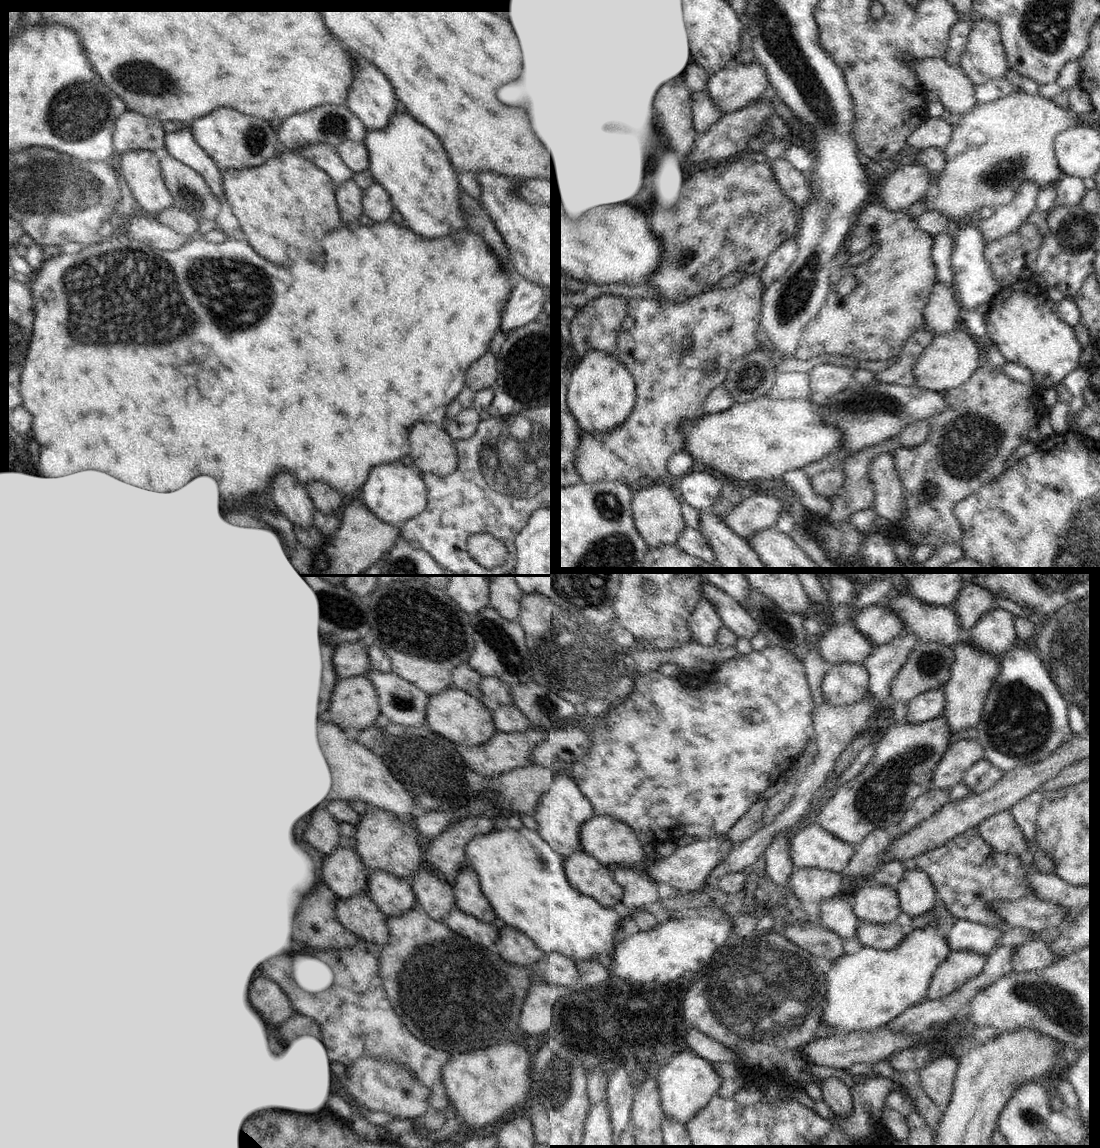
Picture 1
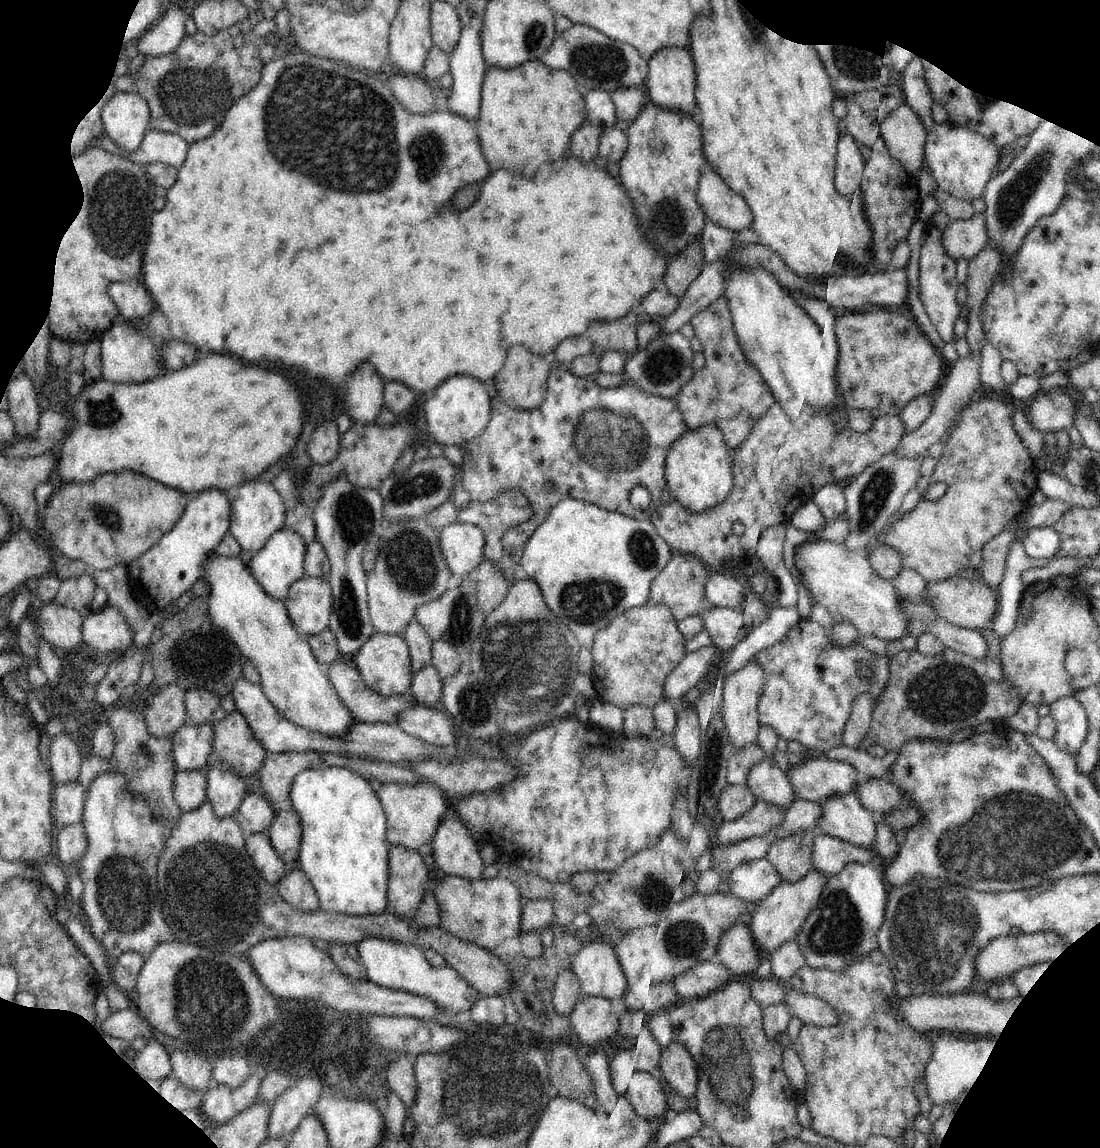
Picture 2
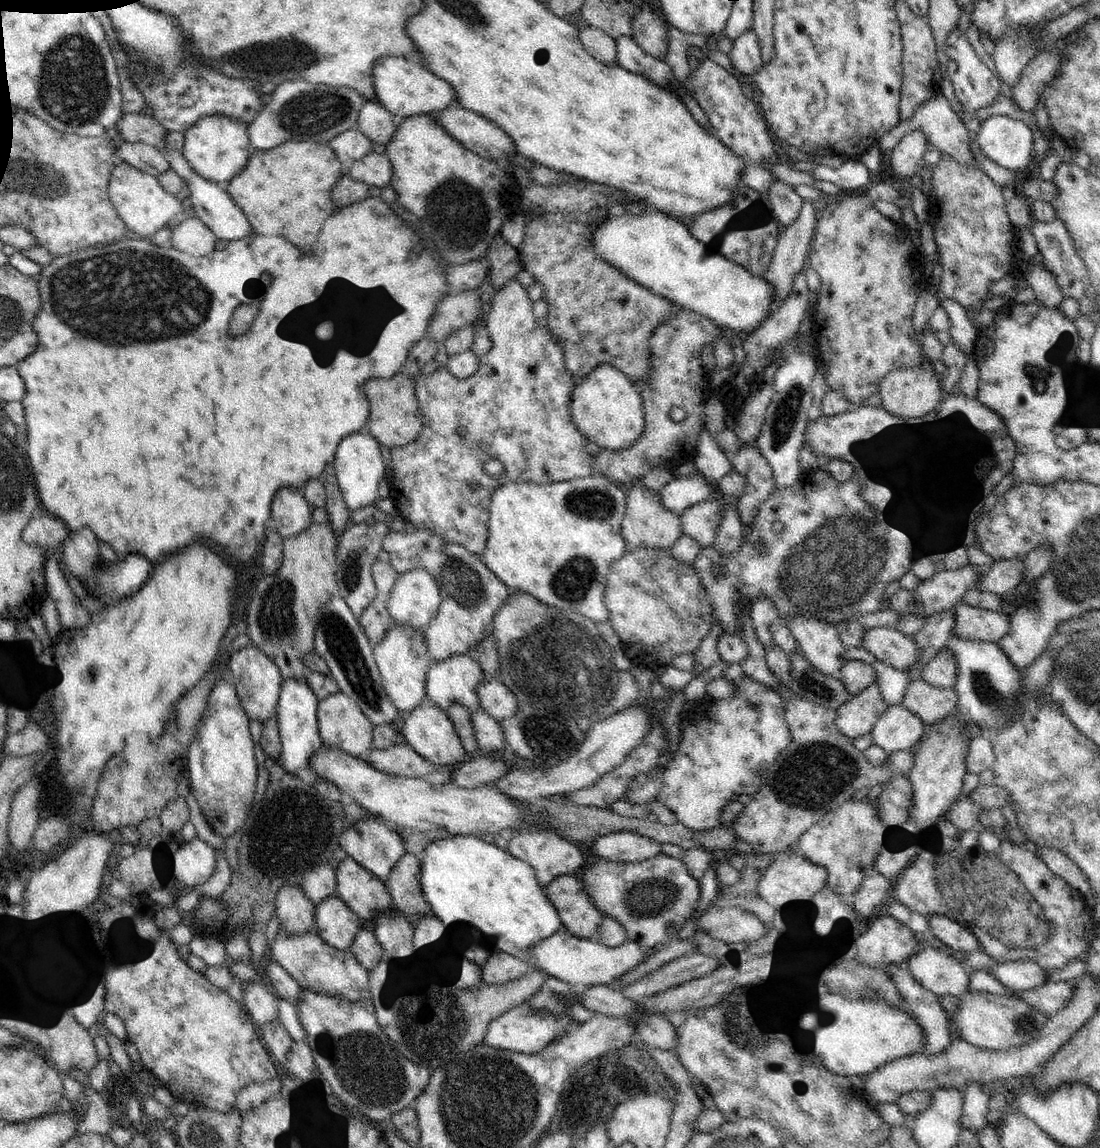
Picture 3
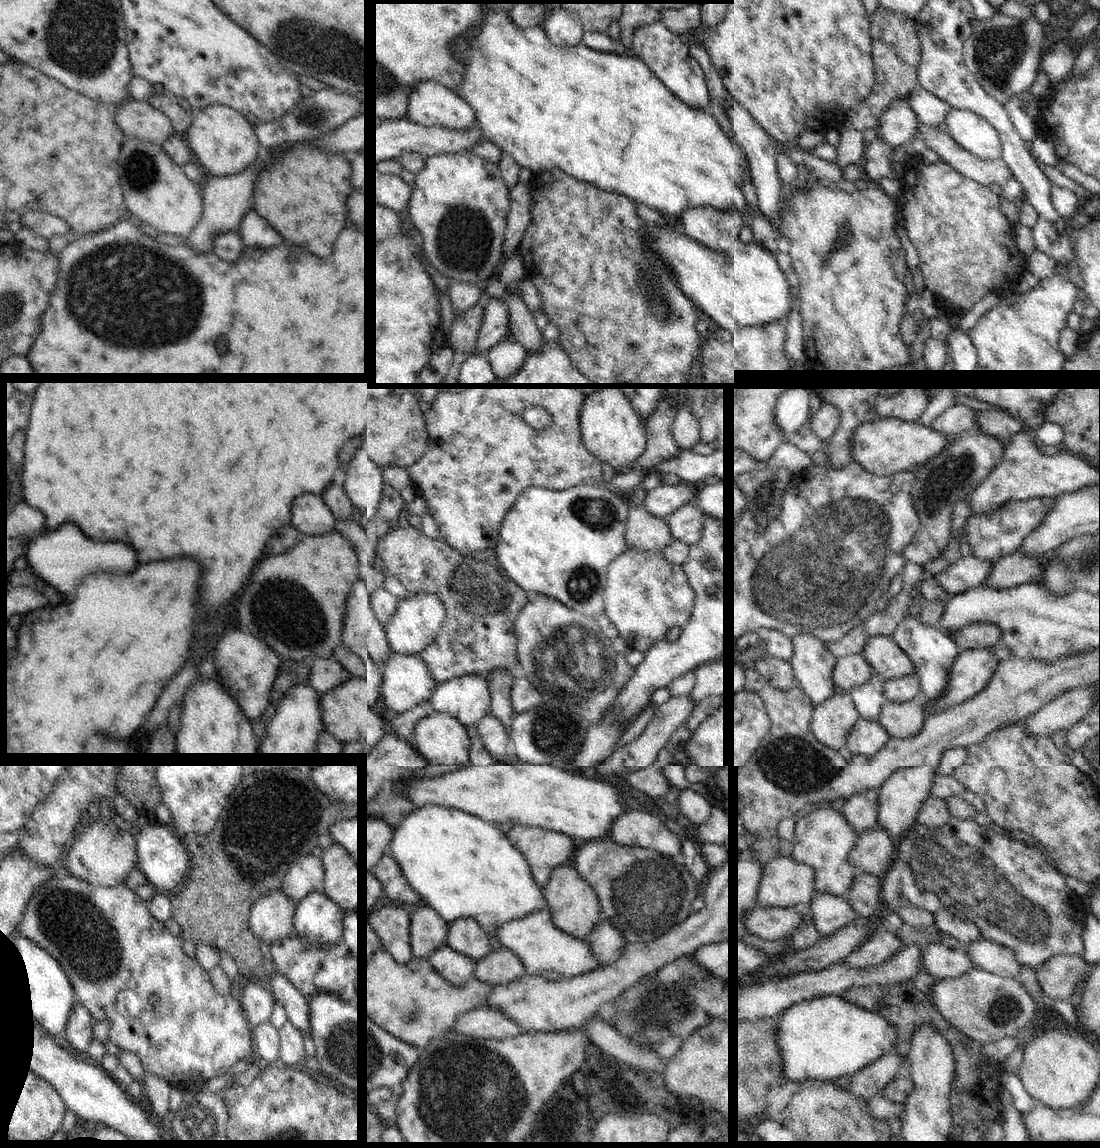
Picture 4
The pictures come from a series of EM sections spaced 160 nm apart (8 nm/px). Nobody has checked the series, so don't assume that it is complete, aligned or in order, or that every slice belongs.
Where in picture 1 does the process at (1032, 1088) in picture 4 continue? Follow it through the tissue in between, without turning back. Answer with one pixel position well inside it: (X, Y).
(1025, 1120)

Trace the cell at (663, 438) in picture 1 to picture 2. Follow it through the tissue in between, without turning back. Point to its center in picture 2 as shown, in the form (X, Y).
(790, 450)

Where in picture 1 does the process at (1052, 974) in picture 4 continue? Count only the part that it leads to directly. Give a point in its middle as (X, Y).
(957, 970)

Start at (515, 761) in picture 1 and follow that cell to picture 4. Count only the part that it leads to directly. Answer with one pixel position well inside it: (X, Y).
(349, 773)

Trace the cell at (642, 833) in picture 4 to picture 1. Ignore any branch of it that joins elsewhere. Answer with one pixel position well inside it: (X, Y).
(610, 842)

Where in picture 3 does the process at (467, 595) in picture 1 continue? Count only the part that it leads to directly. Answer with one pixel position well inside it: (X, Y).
(415, 601)

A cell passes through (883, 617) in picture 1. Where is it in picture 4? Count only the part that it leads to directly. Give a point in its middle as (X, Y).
(968, 573)

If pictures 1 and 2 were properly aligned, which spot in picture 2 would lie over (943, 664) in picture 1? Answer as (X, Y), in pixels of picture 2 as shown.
(810, 851)

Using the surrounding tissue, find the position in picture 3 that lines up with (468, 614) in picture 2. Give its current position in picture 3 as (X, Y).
(480, 645)

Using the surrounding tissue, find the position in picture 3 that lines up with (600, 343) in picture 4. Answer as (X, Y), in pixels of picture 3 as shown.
(588, 341)

